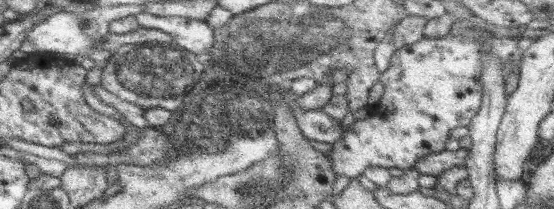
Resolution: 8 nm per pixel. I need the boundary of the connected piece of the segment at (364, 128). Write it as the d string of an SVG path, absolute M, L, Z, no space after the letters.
M450 33L441 39L421 40L403 46L395 50L392 55L390 66L381 74L381 83L384 85L384 93L380 99L381 115L368 117L366 120L358 120L346 131L346 137L333 145L332 151L327 153L333 160L337 173L356 179L365 174L372 167L397 167L404 172L416 167L417 160L431 153L439 153L446 150L449 131L455 127L469 127L471 120L480 110L482 102L482 85L479 77L482 72L482 53L491 50L501 58L504 67L504 78L507 79L512 67L519 67L522 53L517 48L518 39L495 38L492 34L492 49L482 49L478 39L463 33L453 36Z

